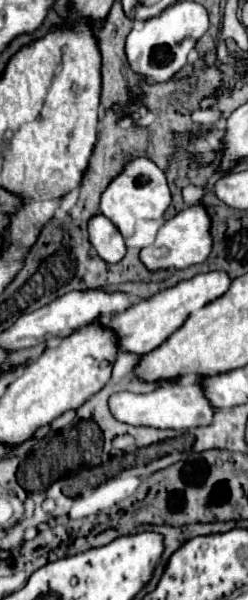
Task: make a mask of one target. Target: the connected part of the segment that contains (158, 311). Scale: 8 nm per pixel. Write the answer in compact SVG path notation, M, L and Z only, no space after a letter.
M226 271L198 273L192 279L180 281L174 287L168 287L168 289L152 295L150 299L142 299L140 303L136 297L132 297L130 307L124 313L118 313L112 319L108 319L106 325L118 333L120 351L134 351L134 353L144 355L144 353L154 351L178 327L182 327L182 323L188 319L188 315L192 313L194 307L200 309L200 307L212 303L214 299L222 297L228 291L228 287L230 287L230 277L226 275Z

